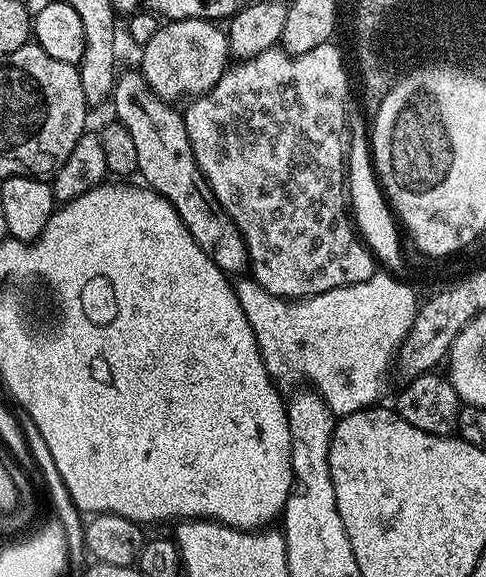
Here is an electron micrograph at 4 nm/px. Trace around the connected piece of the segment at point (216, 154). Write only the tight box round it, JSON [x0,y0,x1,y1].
[182,41,378,301]

